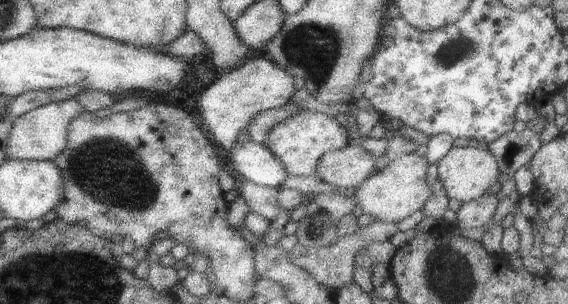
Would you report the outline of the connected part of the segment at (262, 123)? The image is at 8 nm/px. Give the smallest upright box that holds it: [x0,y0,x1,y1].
[247,101,301,143]

